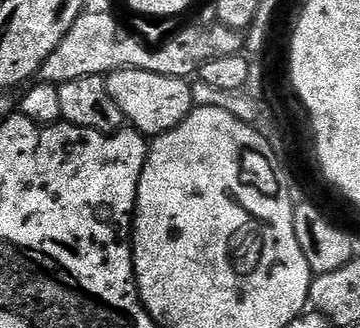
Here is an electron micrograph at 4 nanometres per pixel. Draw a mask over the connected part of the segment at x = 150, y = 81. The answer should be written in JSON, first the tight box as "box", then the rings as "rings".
{"box":[107,69,193,138],"rings":[[[114,69],[107,77],[109,89],[125,112],[125,120],[146,138],[169,133],[193,112],[192,84],[183,77],[168,77],[142,69]]]}

